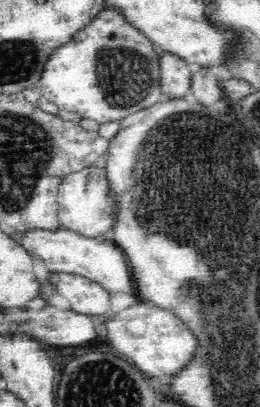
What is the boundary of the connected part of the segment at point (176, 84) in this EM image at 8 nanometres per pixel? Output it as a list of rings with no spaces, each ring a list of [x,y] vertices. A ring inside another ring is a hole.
[[[163,52],[161,55],[161,90],[167,100],[182,99],[186,94],[192,93],[191,86],[196,77],[188,65],[187,61],[171,53]]]

